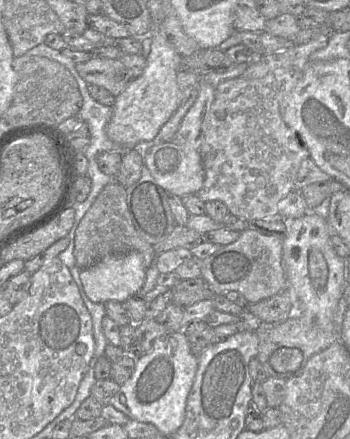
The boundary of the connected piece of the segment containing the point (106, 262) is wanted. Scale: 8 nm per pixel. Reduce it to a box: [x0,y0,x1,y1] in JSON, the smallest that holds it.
[80,251,145,303]

